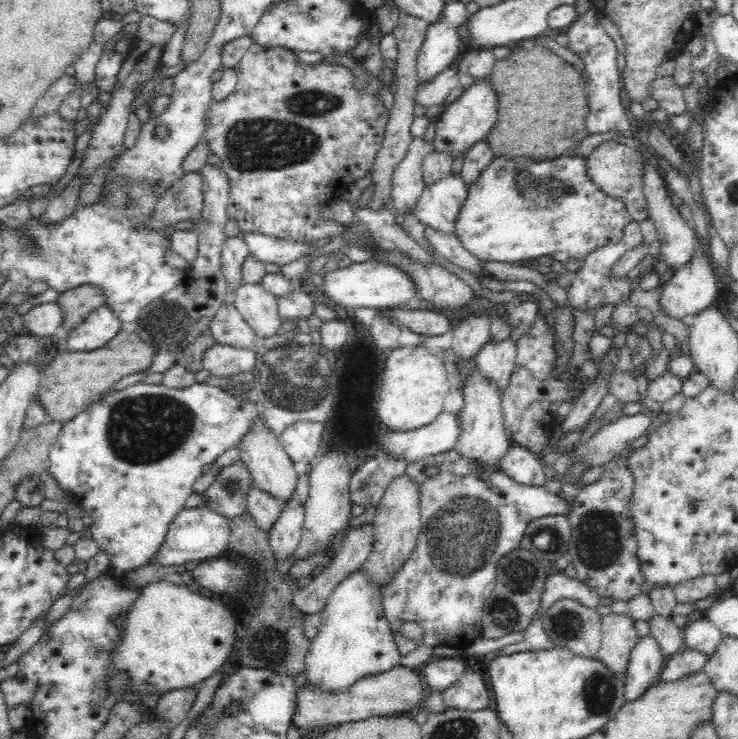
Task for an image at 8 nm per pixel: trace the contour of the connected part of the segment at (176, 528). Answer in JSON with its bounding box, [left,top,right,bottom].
[148,506,230,566]

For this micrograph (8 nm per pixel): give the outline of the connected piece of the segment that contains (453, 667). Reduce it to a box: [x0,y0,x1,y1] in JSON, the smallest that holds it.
[420,655,465,691]

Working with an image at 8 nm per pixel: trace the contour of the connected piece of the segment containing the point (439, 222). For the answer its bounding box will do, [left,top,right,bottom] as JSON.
[413,171,466,234]

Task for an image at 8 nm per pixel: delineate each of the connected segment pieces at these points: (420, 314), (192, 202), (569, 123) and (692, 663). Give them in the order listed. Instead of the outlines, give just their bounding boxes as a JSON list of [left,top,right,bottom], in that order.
[[388,309,451,336],[144,171,203,229],[486,41,591,158],[655,648,707,683]]

